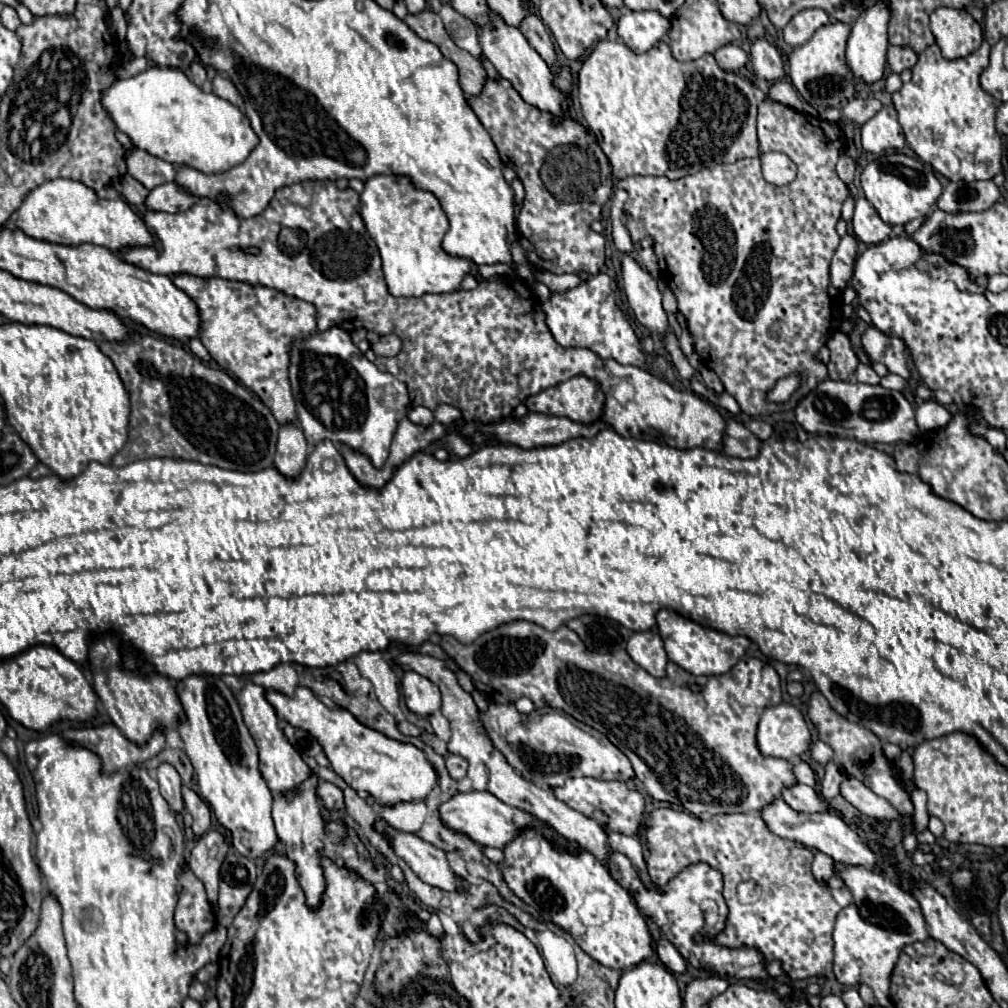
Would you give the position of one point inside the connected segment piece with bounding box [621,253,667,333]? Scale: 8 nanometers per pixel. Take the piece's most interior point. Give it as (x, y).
(642, 289)

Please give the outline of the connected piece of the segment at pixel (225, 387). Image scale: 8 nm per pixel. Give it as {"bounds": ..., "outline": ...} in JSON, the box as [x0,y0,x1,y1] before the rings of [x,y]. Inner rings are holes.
{"bounds":[99,331,279,471],"outline":[[[129,331],[125,341],[101,341],[99,349],[113,361],[131,401],[129,441],[113,457],[113,467],[157,455],[169,459],[197,459],[197,463],[209,465],[217,463],[217,467],[229,467],[231,471],[263,471],[265,467],[273,467],[279,423],[253,391],[239,385],[223,369],[211,367],[185,347],[157,339],[149,333]]]}

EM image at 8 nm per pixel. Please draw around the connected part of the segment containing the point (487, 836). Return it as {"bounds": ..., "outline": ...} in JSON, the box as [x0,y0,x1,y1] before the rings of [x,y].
{"bounds":[439,791,555,849],"outline":[[[489,791],[455,793],[449,801],[441,803],[439,815],[441,815],[443,823],[445,823],[449,829],[467,835],[467,837],[473,839],[475,843],[481,843],[481,847],[491,845],[491,847],[503,849],[503,847],[519,833],[519,829],[525,829],[525,827],[541,827],[543,833],[545,833],[549,839],[555,839],[555,833],[553,833],[553,829],[551,829],[549,825],[541,823],[539,819],[535,819],[533,815],[529,815],[529,813],[517,809],[517,807],[505,805],[503,801],[499,801],[499,799],[497,799],[493,793],[489,793]]]}

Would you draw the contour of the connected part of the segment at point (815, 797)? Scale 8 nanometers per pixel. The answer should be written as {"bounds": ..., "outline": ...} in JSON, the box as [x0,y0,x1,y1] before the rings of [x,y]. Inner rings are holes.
{"bounds":[783,783,835,815],"outline":[[[797,783],[795,787],[789,787],[783,791],[783,799],[789,807],[801,813],[831,813],[835,815],[835,809],[819,795],[815,789]]]}

